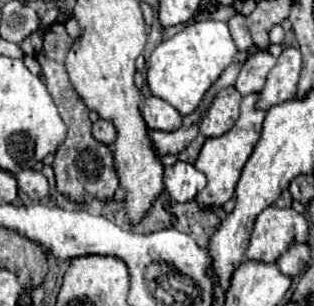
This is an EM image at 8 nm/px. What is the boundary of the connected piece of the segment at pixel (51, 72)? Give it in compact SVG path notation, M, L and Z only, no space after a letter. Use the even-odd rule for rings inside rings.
M54 23L46 29L46 37L44 37L44 47L42 53L36 55L42 73L44 73L44 81L48 87L48 93L52 95L58 113L64 121L64 125L68 127L68 135L64 139L64 143L58 147L52 169L56 175L56 189L58 193L62 193L64 197L68 197L74 203L90 203L94 199L98 201L108 201L114 197L114 191L118 189L118 177L116 177L116 169L112 163L112 151L110 147L106 147L104 143L96 141L92 137L92 121L88 119L88 107L82 103L82 99L76 95L66 67L64 67L64 59L66 53L70 51L74 39L66 33L62 23Z

